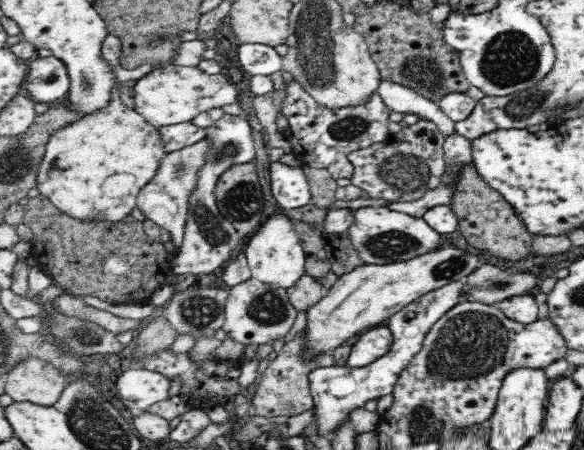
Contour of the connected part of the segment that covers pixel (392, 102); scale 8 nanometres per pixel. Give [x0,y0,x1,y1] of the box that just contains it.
[376,79,455,137]

